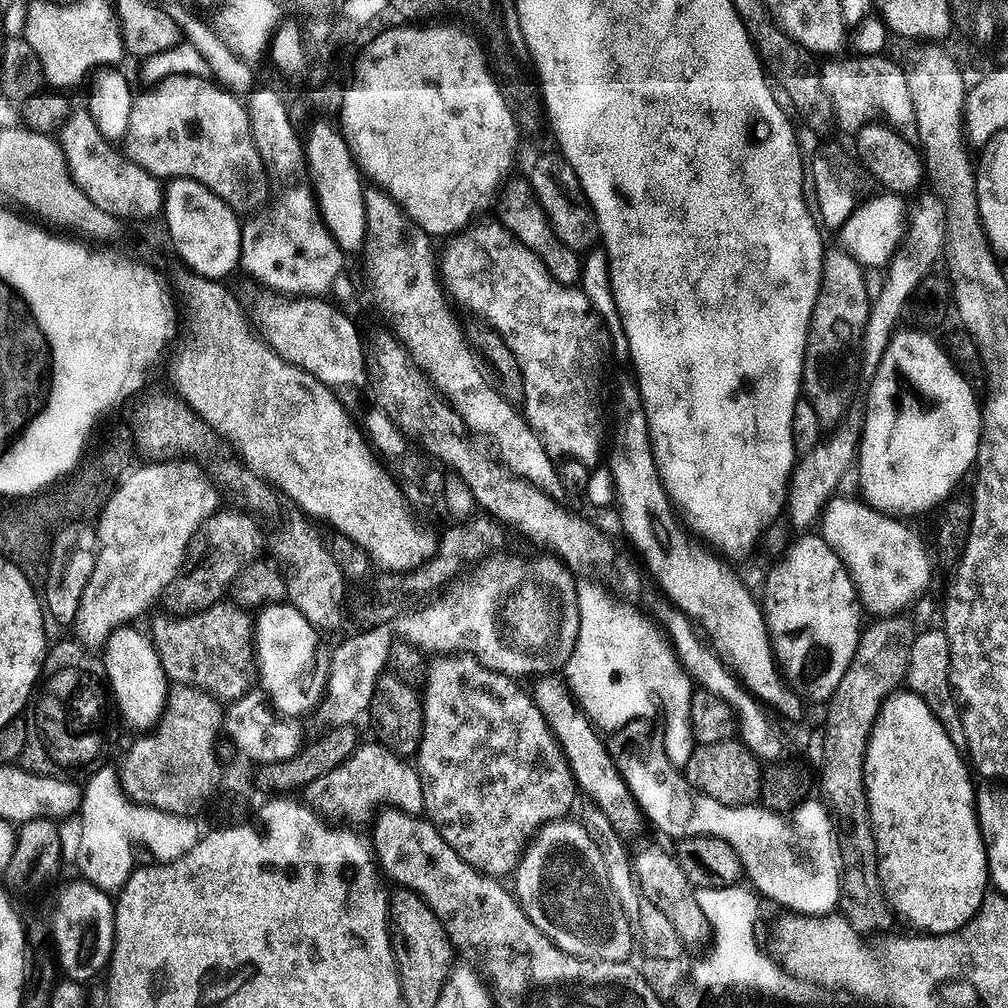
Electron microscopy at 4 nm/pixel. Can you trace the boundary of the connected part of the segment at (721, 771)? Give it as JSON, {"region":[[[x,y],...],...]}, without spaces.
{"region":[[[736,738],[717,745],[696,746],[686,769],[687,780],[697,791],[722,806],[734,808],[750,807],[761,799],[764,773],[762,761]]]}

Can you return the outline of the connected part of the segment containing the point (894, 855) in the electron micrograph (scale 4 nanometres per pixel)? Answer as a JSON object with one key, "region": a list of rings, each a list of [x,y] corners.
{"region":[[[900,690],[888,697],[880,711],[870,742],[867,748],[864,766],[864,787],[868,798],[868,815],[878,852],[877,875],[882,878],[882,892],[889,906],[906,920],[920,934],[949,936],[970,923],[982,906],[986,893],[990,888],[988,874],[988,849],[984,846],[984,836],[980,832],[980,817],[976,814],[977,789],[972,788],[972,780],[968,777],[969,765],[962,755],[961,749],[955,748],[947,734],[947,730],[937,720],[935,713],[921,697],[909,690]]]}

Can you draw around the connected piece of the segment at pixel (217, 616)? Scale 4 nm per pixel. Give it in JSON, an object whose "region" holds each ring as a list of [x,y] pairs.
{"region":[[[219,602],[184,618],[158,639],[161,664],[169,681],[177,685],[195,682],[222,702],[237,702],[251,693],[252,683],[258,680],[253,617],[229,602]]]}

